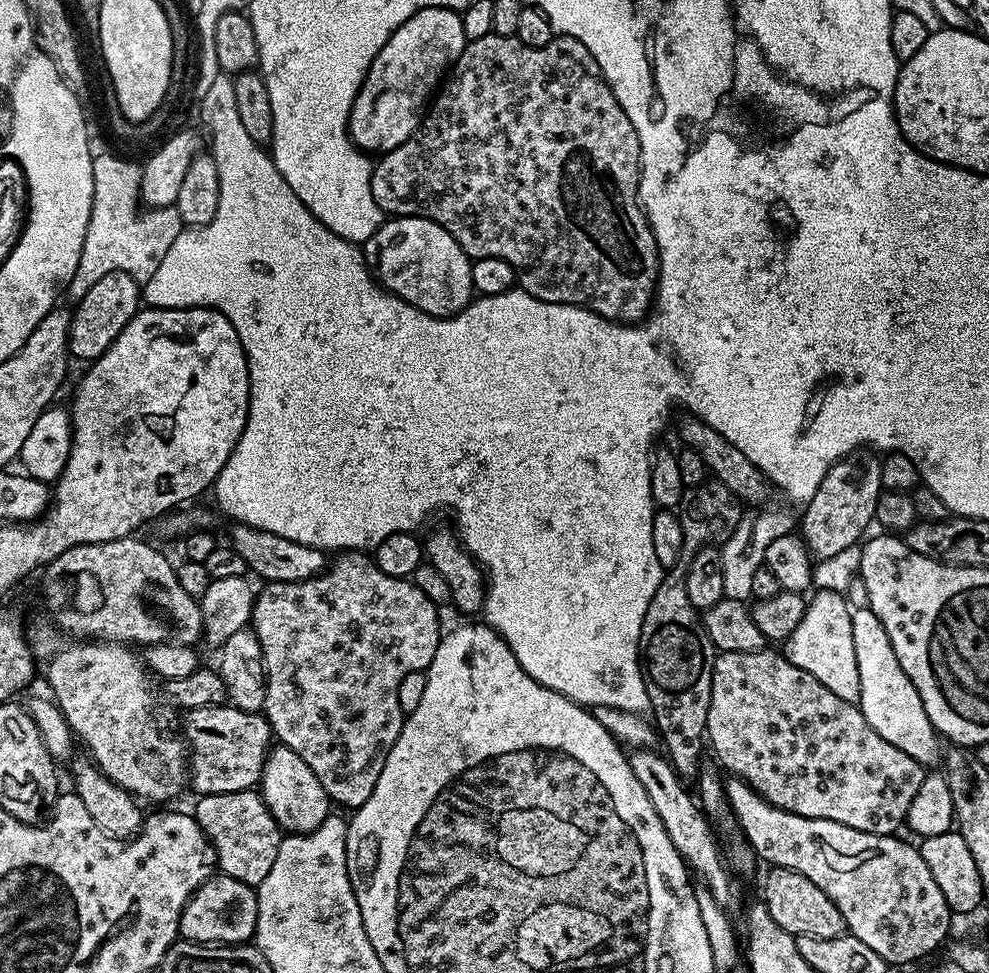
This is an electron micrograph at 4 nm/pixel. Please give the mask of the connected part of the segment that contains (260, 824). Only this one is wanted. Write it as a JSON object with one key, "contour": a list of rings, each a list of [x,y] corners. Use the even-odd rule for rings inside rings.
{"contour":[[[249,790],[200,796],[197,801],[194,815],[207,843],[209,840],[216,851],[219,871],[230,878],[238,878],[238,882],[260,885],[262,878],[270,874],[274,858],[278,858],[278,846],[282,839],[281,826],[264,805],[264,797],[259,791]]]}

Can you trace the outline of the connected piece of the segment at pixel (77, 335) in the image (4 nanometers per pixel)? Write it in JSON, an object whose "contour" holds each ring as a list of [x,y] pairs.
{"contour":[[[110,273],[95,282],[71,309],[72,321],[68,331],[68,351],[83,362],[97,360],[112,345],[114,338],[134,318],[142,307],[142,288],[126,273]]]}

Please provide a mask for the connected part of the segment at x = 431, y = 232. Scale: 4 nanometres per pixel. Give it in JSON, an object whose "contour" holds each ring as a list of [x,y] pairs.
{"contour":[[[425,216],[385,221],[362,245],[365,261],[374,266],[375,279],[384,288],[431,316],[455,316],[473,303],[472,260],[446,229]]]}

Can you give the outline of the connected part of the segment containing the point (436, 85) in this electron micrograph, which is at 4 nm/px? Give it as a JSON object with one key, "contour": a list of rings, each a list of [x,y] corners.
{"contour":[[[423,8],[406,18],[406,22],[394,30],[386,46],[382,46],[382,50],[372,59],[370,70],[354,98],[354,106],[348,115],[348,134],[352,143],[365,153],[383,154],[409,140],[426,115],[430,97],[441,87],[446,73],[462,54],[465,43],[462,15],[457,9]]]}

